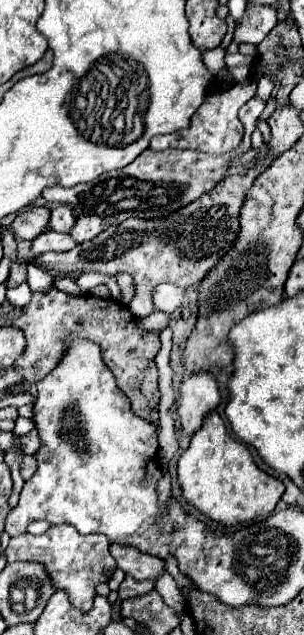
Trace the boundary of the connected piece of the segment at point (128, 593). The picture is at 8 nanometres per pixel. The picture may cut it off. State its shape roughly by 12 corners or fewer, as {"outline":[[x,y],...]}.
{"outline":[[125,576],[119,586],[119,598],[143,596],[155,588],[151,580]]}

